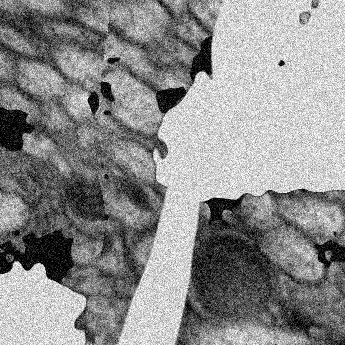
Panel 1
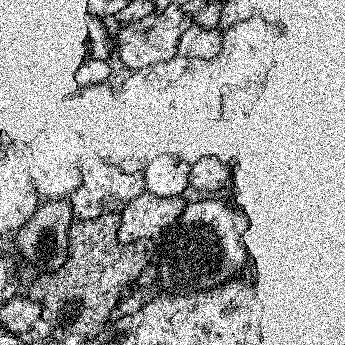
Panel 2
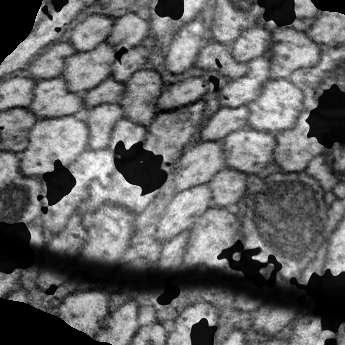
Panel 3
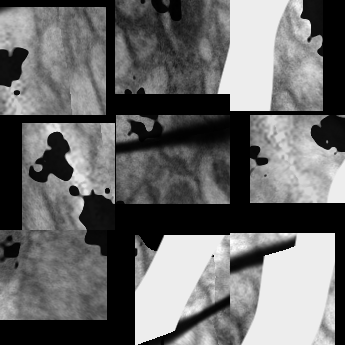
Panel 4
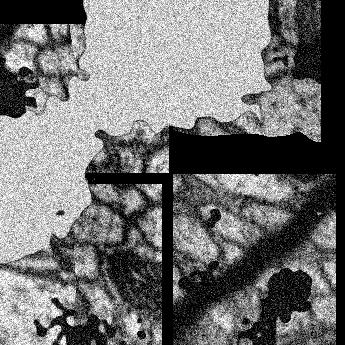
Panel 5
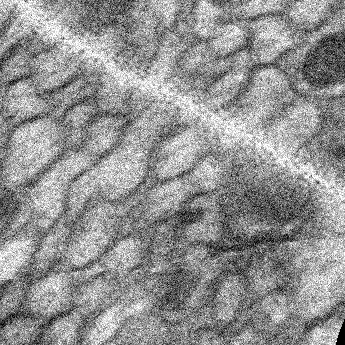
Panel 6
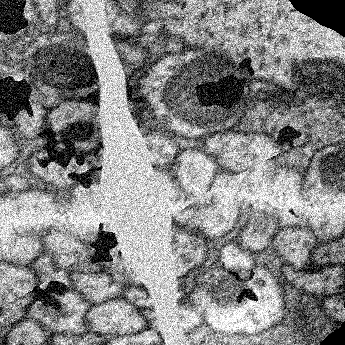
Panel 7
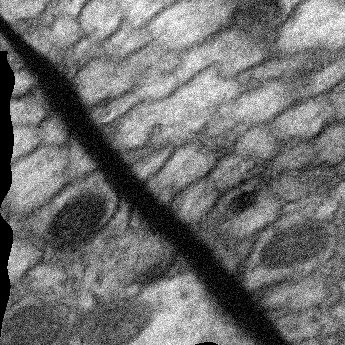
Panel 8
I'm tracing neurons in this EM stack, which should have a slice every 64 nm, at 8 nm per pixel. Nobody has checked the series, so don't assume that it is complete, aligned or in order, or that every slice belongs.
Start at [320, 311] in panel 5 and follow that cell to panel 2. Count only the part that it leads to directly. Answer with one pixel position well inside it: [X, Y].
[207, 175]

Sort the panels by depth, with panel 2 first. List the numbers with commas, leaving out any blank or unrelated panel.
2, 4, 7, 8, 1, 6, 3, 5

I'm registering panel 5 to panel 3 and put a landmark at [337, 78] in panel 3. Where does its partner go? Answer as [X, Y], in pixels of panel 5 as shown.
[144, 268]

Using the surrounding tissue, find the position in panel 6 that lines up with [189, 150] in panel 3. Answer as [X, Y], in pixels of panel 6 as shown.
[173, 137]

